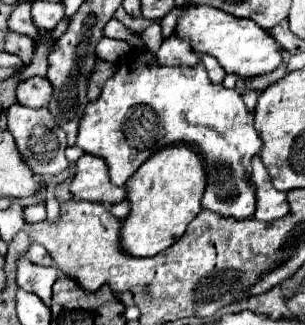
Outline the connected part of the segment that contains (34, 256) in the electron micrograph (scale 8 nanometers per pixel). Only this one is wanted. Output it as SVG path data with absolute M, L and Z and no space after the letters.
M30 244L28 252L26 252L26 258L34 264L40 264L40 266L52 266L54 262L50 260L50 254L46 252L46 248L42 248L40 244Z

